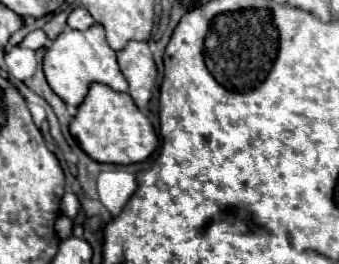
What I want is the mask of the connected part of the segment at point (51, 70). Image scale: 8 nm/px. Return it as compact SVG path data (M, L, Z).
M92 25L86 31L62 31L50 49L46 49L44 55L44 73L48 79L48 85L54 89L56 95L60 95L68 105L78 107L86 93L90 83L104 83L112 87L114 91L128 91L128 81L124 79L116 53L110 49L110 45L104 39L104 27L102 25Z

